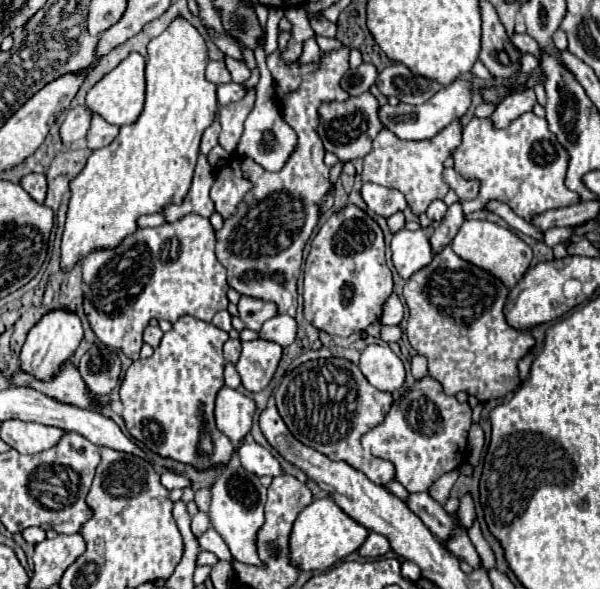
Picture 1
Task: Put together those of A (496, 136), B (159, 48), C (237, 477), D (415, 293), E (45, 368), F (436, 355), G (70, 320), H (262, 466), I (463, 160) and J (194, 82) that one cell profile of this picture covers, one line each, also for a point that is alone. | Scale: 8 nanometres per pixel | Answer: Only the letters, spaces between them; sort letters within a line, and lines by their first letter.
A I
B J
C
D F
E G
H

